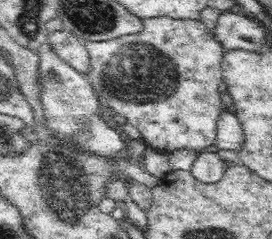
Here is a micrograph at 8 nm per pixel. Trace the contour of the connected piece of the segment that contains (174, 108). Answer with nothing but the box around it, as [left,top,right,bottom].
[83,17,225,154]

